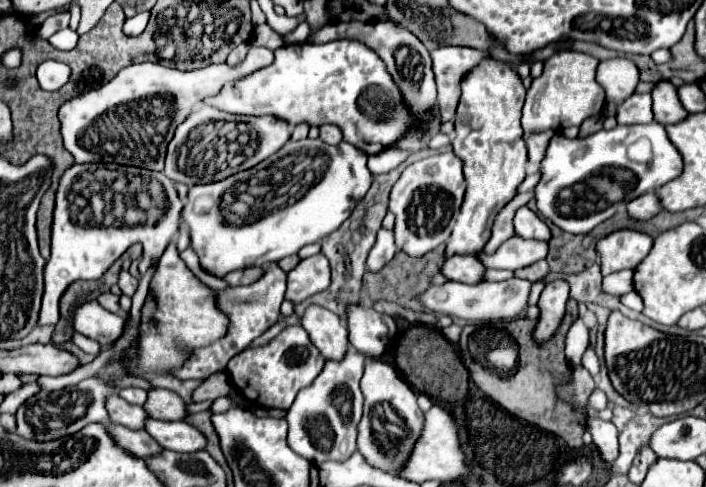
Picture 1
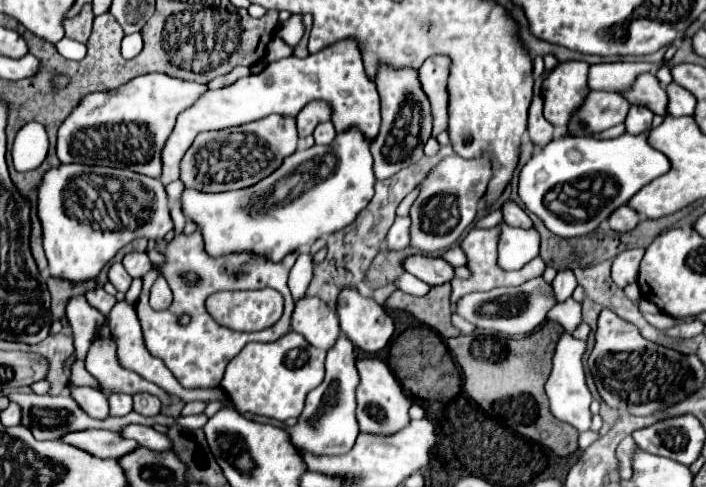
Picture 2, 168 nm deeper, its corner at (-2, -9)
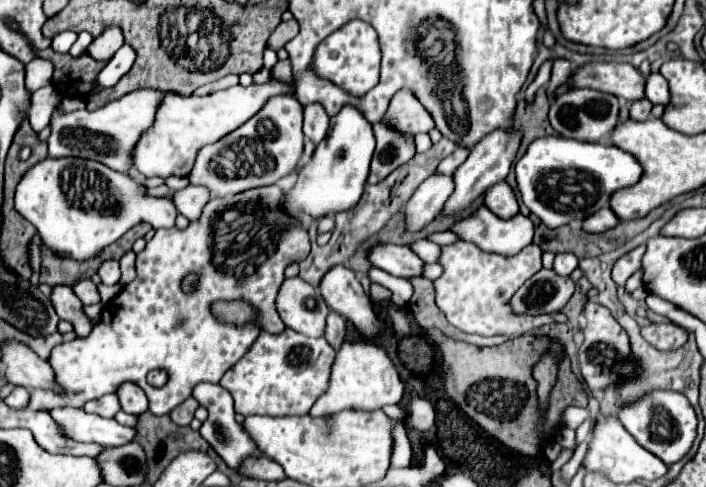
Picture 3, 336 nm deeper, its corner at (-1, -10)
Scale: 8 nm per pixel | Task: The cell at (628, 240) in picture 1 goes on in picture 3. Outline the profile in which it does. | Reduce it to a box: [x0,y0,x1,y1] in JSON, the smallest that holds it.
[613,246,645,286]

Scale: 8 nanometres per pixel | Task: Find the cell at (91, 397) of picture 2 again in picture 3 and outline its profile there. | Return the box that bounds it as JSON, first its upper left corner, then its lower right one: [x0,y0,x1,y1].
[1,340,59,392]

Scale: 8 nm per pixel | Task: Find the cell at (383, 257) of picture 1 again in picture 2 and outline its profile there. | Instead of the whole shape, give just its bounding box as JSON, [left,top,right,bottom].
[386,217,410,251]

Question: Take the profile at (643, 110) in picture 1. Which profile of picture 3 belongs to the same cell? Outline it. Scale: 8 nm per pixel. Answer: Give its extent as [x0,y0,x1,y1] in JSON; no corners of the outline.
[631,98,653,122]

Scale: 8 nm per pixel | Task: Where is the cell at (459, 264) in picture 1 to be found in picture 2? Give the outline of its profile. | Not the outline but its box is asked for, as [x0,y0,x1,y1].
[404,255,454,285]

